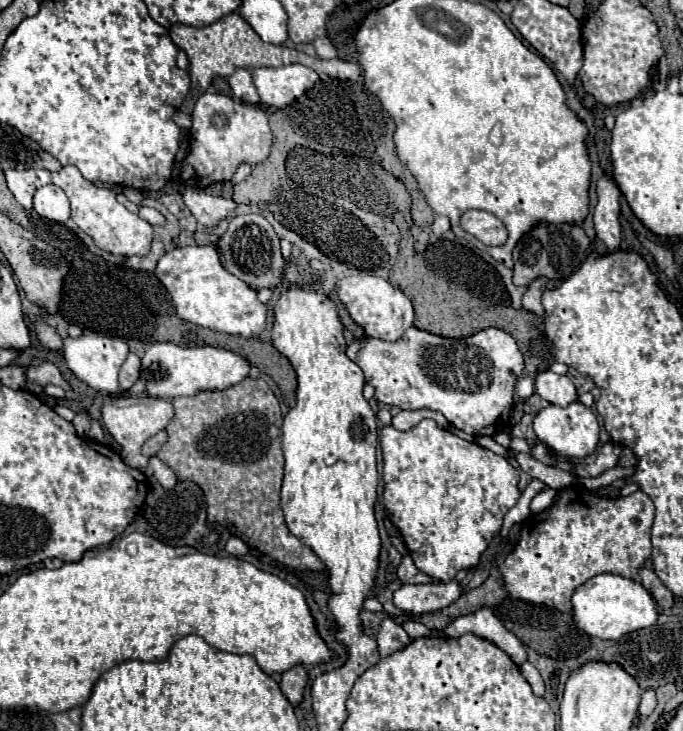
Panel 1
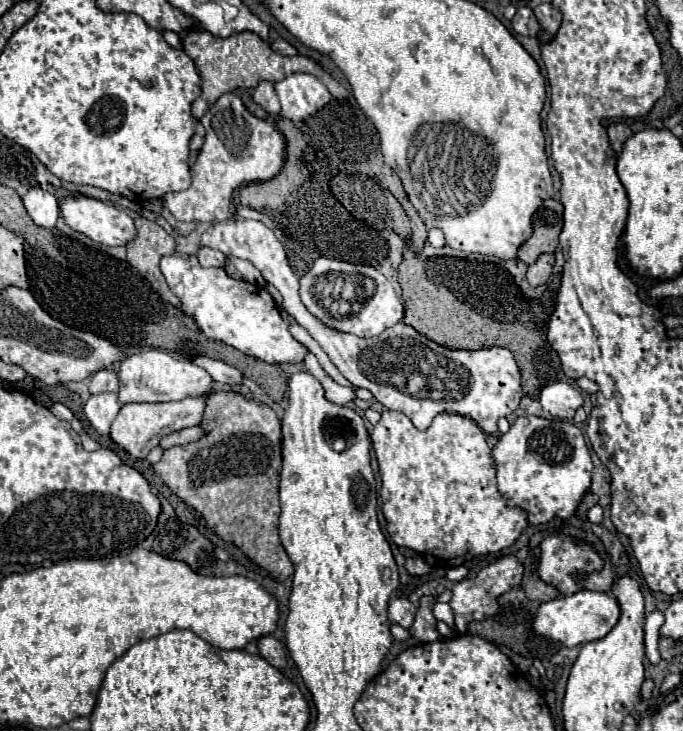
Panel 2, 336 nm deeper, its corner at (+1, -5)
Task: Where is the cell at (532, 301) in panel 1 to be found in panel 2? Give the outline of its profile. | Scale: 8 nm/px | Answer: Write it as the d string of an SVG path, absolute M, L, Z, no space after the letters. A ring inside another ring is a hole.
M540 255L540 259L528 267L528 283L530 287L540 287L548 281L548 277L552 275L552 265L554 265L554 255Z

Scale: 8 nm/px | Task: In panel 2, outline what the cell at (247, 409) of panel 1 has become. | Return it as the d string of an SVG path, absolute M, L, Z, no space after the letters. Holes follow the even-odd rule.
M234 391L210 393L206 399L206 411L200 427L206 431L202 439L182 445L170 447L164 451L160 463L154 465L154 471L162 477L162 481L176 493L186 505L194 507L208 523L208 527L224 541L240 547L254 563L270 571L274 579L284 581L294 573L294 565L286 555L280 539L278 539L278 483L280 483L280 419L272 407L260 403L256 399L244 397Z

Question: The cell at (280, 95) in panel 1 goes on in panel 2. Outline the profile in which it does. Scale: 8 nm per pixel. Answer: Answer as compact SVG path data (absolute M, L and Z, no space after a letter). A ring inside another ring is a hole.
M292 73L278 81L274 89L282 105L280 115L290 121L302 121L332 99L326 85L310 73Z

